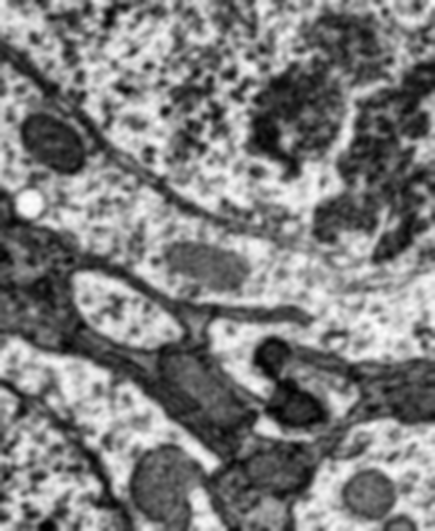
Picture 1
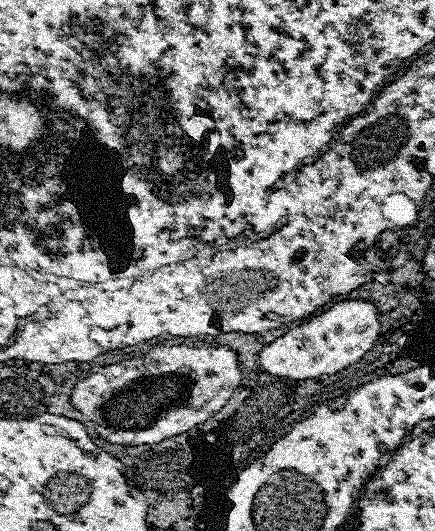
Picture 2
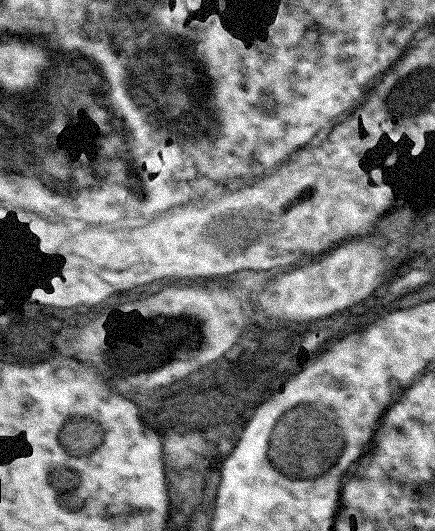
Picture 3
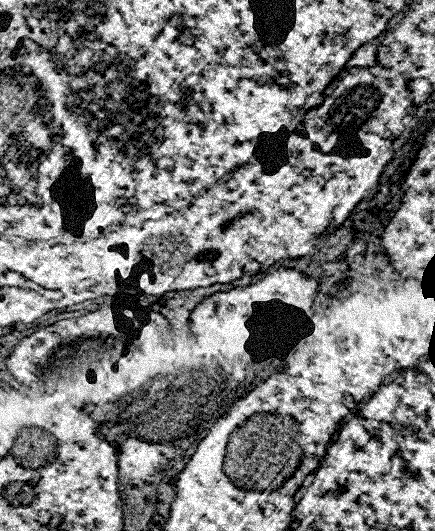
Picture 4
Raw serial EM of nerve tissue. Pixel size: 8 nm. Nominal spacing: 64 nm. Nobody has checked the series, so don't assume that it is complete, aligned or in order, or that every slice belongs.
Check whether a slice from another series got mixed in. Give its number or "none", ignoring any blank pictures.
none

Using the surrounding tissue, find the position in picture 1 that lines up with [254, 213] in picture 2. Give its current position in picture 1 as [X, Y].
[202, 190]

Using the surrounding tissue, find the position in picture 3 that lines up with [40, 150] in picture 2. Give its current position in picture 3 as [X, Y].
[47, 93]

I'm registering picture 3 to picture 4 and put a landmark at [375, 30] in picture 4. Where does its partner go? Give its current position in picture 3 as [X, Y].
[434, 11]

